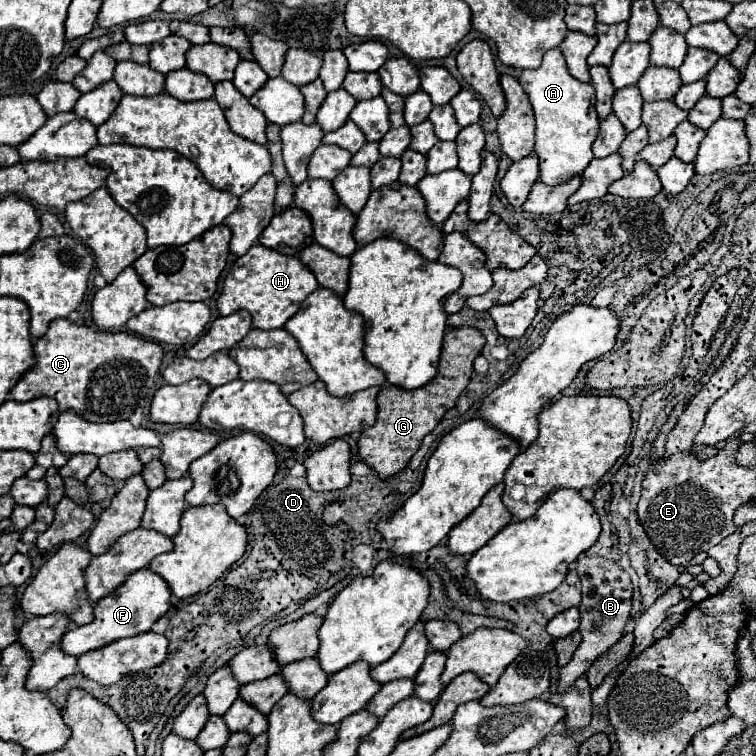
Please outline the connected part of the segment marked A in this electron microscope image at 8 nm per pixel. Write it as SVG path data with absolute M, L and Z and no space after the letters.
M559 48L547 50L543 64L535 70L523 70L519 78L523 90L527 92L537 122L537 142L535 154L539 156L541 182L555 186L579 176L593 160L591 144L599 134L599 118L595 112L595 88L591 84L579 82L567 70L565 58Z

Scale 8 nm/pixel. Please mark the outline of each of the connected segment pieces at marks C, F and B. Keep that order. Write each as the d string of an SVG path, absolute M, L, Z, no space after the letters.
M61 318L53 320L47 334L35 342L35 358L37 364L29 372L25 372L17 386L11 390L13 400L27 402L37 396L51 396L57 400L61 412L73 410L89 422L115 422L127 420L139 406L139 400L149 396L151 388L155 388L155 376L163 362L163 348L157 342L143 340L135 334L105 332L91 326L77 326L67 318Z
M143 568L139 572L133 572L131 578L123 586L117 588L117 592L105 596L95 604L95 622L85 626L75 626L63 636L63 650L71 656L81 656L91 650L97 650L101 646L107 646L115 640L137 636L143 632L149 632L151 626L169 612L171 608L171 588L167 582L151 572L149 568Z
M581 556L577 560L577 572L581 578L583 586L583 600L581 600L581 626L579 632L583 636L579 648L573 654L573 660L561 668L561 678L559 678L559 688L567 690L579 676L583 676L589 666L605 654L613 644L619 642L623 636L623 630L631 618L631 598L633 598L633 584L629 574L609 558L601 556Z

